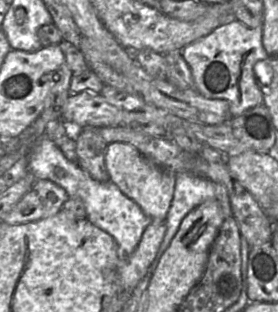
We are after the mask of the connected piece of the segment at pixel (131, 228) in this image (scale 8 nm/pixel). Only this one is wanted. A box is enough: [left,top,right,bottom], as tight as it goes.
[28,134,151,256]

